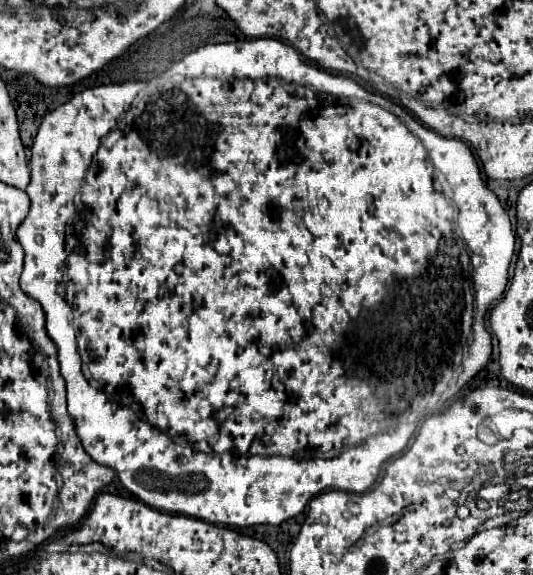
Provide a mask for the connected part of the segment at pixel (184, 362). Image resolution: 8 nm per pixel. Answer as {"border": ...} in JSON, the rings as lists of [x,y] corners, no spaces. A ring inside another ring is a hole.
{"border":[[[256,38],[256,39],[251,39],[251,40],[240,40],[240,42],[228,42],[228,43],[215,43],[215,44],[208,44],[208,46],[202,46],[202,48],[198,48],[198,50],[194,50],[194,52],[192,52],[192,54],[188,54],[188,56],[184,56],[184,58],[182,58],[182,60],[180,60],[180,62],[178,62],[178,64],[176,64],[176,66],[174,66],[174,68],[172,68],[172,70],[168,70],[168,72],[166,72],[166,74],[164,74],[164,76],[162,76],[162,78],[156,78],[156,80],[152,80],[152,82],[139,82],[139,81],[128,81],[128,82],[124,82],[124,83],[115,83],[115,84],[108,84],[108,86],[96,86],[96,88],[88,88],[88,90],[84,90],[84,92],[80,92],[80,94],[76,94],[76,96],[72,96],[72,98],[70,98],[70,100],[68,100],[68,102],[66,102],[66,104],[62,104],[62,106],[58,106],[58,108],[56,108],[56,110],[54,110],[54,112],[50,112],[50,114],[46,114],[46,116],[44,116],[44,120],[42,120],[42,124],[40,124],[40,128],[38,128],[38,134],[36,134],[36,138],[34,138],[34,146],[32,146],[32,158],[30,158],[30,174],[32,174],[32,178],[30,178],[30,184],[28,184],[28,188],[26,188],[26,194],[28,194],[28,196],[30,196],[30,200],[32,200],[32,206],[30,206],[30,212],[28,212],[28,216],[26,216],[26,218],[24,218],[24,222],[22,222],[22,224],[20,224],[20,226],[18,226],[18,240],[20,240],[20,244],[22,244],[22,248],[24,248],[24,252],[26,252],[26,258],[24,258],[24,272],[22,272],[22,276],[20,276],[20,288],[22,288],[22,290],[24,290],[24,292],[26,292],[26,294],[28,294],[28,296],[32,296],[32,298],[36,298],[36,300],[38,300],[38,302],[40,302],[40,304],[42,304],[42,308],[44,308],[44,314],[46,314],[46,330],[48,330],[48,336],[50,336],[50,338],[52,338],[52,340],[54,340],[54,344],[56,344],[56,346],[58,346],[58,362],[60,362],[60,372],[62,372],[62,376],[64,376],[64,380],[66,380],[66,388],[68,388],[68,412],[70,412],[70,416],[72,416],[72,418],[74,418],[74,422],[76,422],[76,432],[78,432],[78,436],[80,436],[80,440],[82,440],[82,446],[84,446],[84,450],[86,450],[86,452],[88,452],[88,456],[90,456],[90,458],[92,458],[92,460],[94,460],[94,462],[98,462],[98,464],[104,464],[104,466],[110,466],[110,468],[114,468],[114,470],[116,470],[116,474],[118,474],[118,478],[120,478],[120,482],[122,482],[122,484],[124,484],[124,486],[126,486],[126,488],[128,488],[128,490],[130,490],[130,492],[132,492],[132,494],[136,494],[136,496],[138,496],[138,498],[140,498],[140,500],[142,500],[142,502],[144,502],[144,504],[148,504],[148,506],[152,506],[152,508],[158,508],[158,510],[164,510],[164,512],[172,512],[172,514],[184,514],[184,516],[192,516],[192,518],[200,518],[200,520],[206,520],[206,522],[210,522],[210,524],[216,524],[216,525],[221,525],[221,526],[224,526],[224,524],[226,524],[226,527],[233,527],[233,528],[242,528],[242,527],[247,527],[247,526],[254,526],[254,524],[274,524],[274,526],[276,526],[276,524],[282,524],[282,522],[284,522],[284,520],[288,520],[288,518],[294,518],[294,516],[296,516],[296,514],[300,514],[300,512],[302,512],[302,510],[304,510],[304,508],[306,508],[306,504],[308,504],[308,502],[310,502],[310,500],[312,500],[312,496],[316,496],[316,494],[320,494],[320,492],[324,492],[324,490],[344,490],[344,492],[366,492],[366,490],[368,490],[368,488],[370,488],[370,486],[372,486],[372,484],[374,484],[374,480],[376,480],[376,476],[378,476],[378,472],[380,472],[380,466],[382,466],[382,464],[384,464],[384,462],[386,462],[386,460],[388,460],[388,458],[392,458],[392,456],[398,456],[398,454],[400,454],[400,452],[402,452],[402,450],[404,450],[404,448],[406,448],[406,444],[408,444],[408,440],[410,440],[410,436],[412,436],[412,434],[414,434],[414,432],[415,432],[415,430],[417,430],[417,428],[418,428],[418,425],[419,425],[419,424],[420,424],[420,423],[421,423],[421,421],[423,421],[423,420],[424,420],[424,419],[425,419],[425,418],[426,418],[426,417],[427,417],[427,416],[429,416],[429,415],[432,415],[432,414],[435,414],[435,413],[439,413],[439,412],[441,412],[441,411],[442,411],[442,410],[443,410],[443,408],[444,408],[444,406],[445,406],[445,405],[446,405],[446,402],[447,402],[447,401],[449,401],[449,400],[451,400],[451,399],[453,399],[453,398],[454,398],[454,396],[455,396],[455,395],[456,395],[456,394],[457,394],[457,393],[458,393],[458,392],[459,392],[459,391],[460,391],[460,390],[461,390],[461,388],[462,388],[462,387],[463,387],[463,386],[465,386],[465,385],[466,385],[466,384],[467,384],[467,383],[468,383],[468,382],[469,382],[469,381],[470,381],[470,380],[471,380],[471,379],[473,379],[473,378],[474,378],[474,377],[475,377],[475,376],[476,376],[476,375],[477,375],[477,373],[478,373],[478,372],[480,372],[480,371],[481,371],[481,370],[482,370],[482,369],[483,369],[483,368],[484,368],[484,367],[485,367],[485,366],[486,366],[486,364],[487,364],[487,362],[488,362],[488,360],[490,360],[490,352],[492,352],[492,346],[490,346],[490,332],[488,332],[488,330],[486,330],[486,326],[484,326],[484,316],[486,316],[486,312],[488,312],[488,310],[490,310],[490,306],[492,306],[492,304],[494,304],[494,302],[496,302],[496,300],[498,300],[498,298],[500,298],[500,296],[502,296],[502,292],[504,292],[504,288],[506,288],[506,284],[508,284],[508,268],[510,268],[510,260],[512,260],[512,254],[514,254],[514,240],[516,240],[516,238],[514,238],[514,232],[512,232],[512,224],[510,224],[510,218],[508,218],[508,214],[506,214],[506,210],[504,210],[504,208],[502,208],[502,204],[500,204],[500,200],[498,200],[498,198],[496,198],[496,194],[494,194],[494,192],[492,192],[492,190],[490,190],[490,188],[488,188],[488,186],[486,186],[486,182],[484,182],[484,180],[482,180],[482,176],[480,176],[480,168],[478,168],[478,164],[476,164],[476,160],[474,160],[474,156],[472,156],[472,152],[470,152],[470,148],[468,148],[468,146],[466,146],[466,144],[464,144],[464,142],[462,142],[462,140],[456,140],[456,138],[446,138],[446,136],[442,136],[442,134],[438,134],[438,132],[434,132],[434,130],[430,130],[430,128],[428,128],[428,127],[426,127],[426,126],[424,126],[424,125],[423,125],[423,124],[422,124],[422,123],[420,123],[420,122],[419,122],[419,121],[418,121],[418,120],[417,120],[417,119],[416,119],[416,118],[415,118],[415,117],[413,117],[413,116],[412,116],[412,115],[411,115],[411,114],[410,114],[410,113],[409,113],[409,112],[407,112],[407,111],[406,111],[406,109],[404,109],[404,108],[403,108],[403,107],[401,107],[401,106],[400,106],[400,105],[398,105],[398,104],[397,104],[397,103],[395,103],[395,104],[396,104],[396,105],[394,105],[394,104],[392,104],[392,103],[393,103],[393,102],[394,102],[394,101],[392,101],[392,100],[388,100],[388,98],[384,98],[384,96],[378,96],[378,94],[374,94],[374,92],[368,92],[368,90],[366,90],[366,88],[364,88],[364,86],[362,86],[362,84],[358,84],[358,82],[356,82],[356,80],[354,80],[354,78],[350,78],[350,76],[344,76],[344,74],[332,74],[332,72],[326,72],[326,70],[322,70],[322,68],[318,68],[318,66],[316,66],[316,64],[312,64],[312,62],[306,62],[306,60],[304,60],[304,58],[302,58],[302,56],[300,56],[300,52],[298,52],[298,50],[296,50],[296,48],[294,48],[294,46],[292,46],[292,44],[286,44],[286,42],[280,42],[280,40],[274,40],[274,38]],[[366,98],[378,98],[378,104],[370,104],[370,102],[366,102]],[[78,192],[80,192],[80,202],[82,202],[82,210],[80,210],[80,212],[78,212],[78,214],[74,214],[74,210],[76,210],[76,208],[74,208],[74,196],[76,196],[76,194],[78,194]],[[66,264],[68,264],[68,276],[70,276],[70,280],[68,280],[68,284],[66,284],[66,288],[68,288],[68,294],[66,294],[66,298],[68,298],[68,304],[70,304],[70,306],[68,306],[68,304],[66,304],[66,298],[65,298],[65,272],[64,272],[64,271],[66,271]],[[392,280],[408,280],[408,282],[404,282],[404,286],[400,286],[400,294],[392,294],[392,302],[384,302],[384,298],[388,298],[388,294],[389,294],[389,291],[390,291],[390,285],[391,285],[391,283],[392,283]],[[464,318],[468,318],[468,336],[466,336],[466,334],[464,334],[464,328],[462,328],[462,326],[464,326]],[[464,349],[465,349],[465,350],[466,350],[466,351],[468,351],[468,356],[466,356],[466,358],[465,358],[465,360],[463,360],[463,361],[462,361],[462,359],[463,359],[463,352],[464,352]],[[78,350],[80,350],[80,352],[82,352],[82,354],[86,354],[86,362],[88,362],[88,370],[90,370],[90,374],[92,374],[92,378],[94,378],[94,380],[96,380],[96,382],[98,382],[98,386],[100,386],[100,388],[102,388],[102,392],[100,392],[100,390],[96,390],[96,388],[92,388],[92,386],[90,386],[90,382],[88,382],[88,380],[86,380],[86,378],[84,378],[84,374],[82,374],[82,368],[80,368],[80,366],[82,366],[82,360],[80,360],[80,354],[79,354],[79,352],[78,352]],[[344,446],[352,446],[352,448],[348,448],[348,450],[344,450],[344,452],[342,452],[342,454],[340,454],[340,456],[336,456],[336,457],[334,457],[334,458],[328,458],[328,459],[321,459],[321,458],[317,458],[317,457],[311,457],[311,458],[309,458],[309,459],[308,459],[308,458],[307,458],[307,459],[304,459],[304,458],[299,458],[299,457],[296,457],[296,458],[295,458],[295,457],[289,457],[289,458],[284,458],[284,456],[296,456],[296,454],[300,454],[300,452],[328,452],[328,450],[340,450],[340,448],[344,448]]]}

